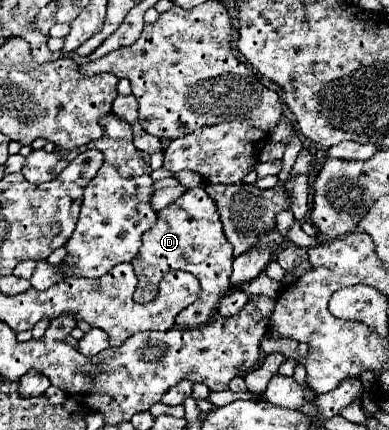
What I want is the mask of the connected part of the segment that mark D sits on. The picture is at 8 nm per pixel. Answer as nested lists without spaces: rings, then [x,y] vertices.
[[[202,187],[188,189],[180,199],[176,199],[166,209],[158,211],[158,221],[152,229],[142,235],[142,247],[134,257],[134,273],[138,277],[138,291],[134,291],[136,303],[150,303],[156,299],[158,283],[170,269],[180,269],[196,275],[202,285],[202,295],[178,315],[178,327],[200,327],[210,323],[220,299],[230,291],[232,273],[232,245],[226,241],[216,203]]]

